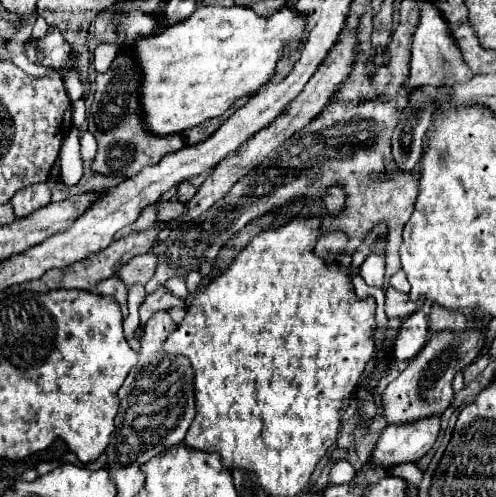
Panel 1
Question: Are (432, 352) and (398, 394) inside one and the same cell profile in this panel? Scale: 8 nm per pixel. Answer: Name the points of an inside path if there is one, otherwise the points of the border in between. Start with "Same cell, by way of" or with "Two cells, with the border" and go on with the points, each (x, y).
Same cell, by way of (415, 372)

